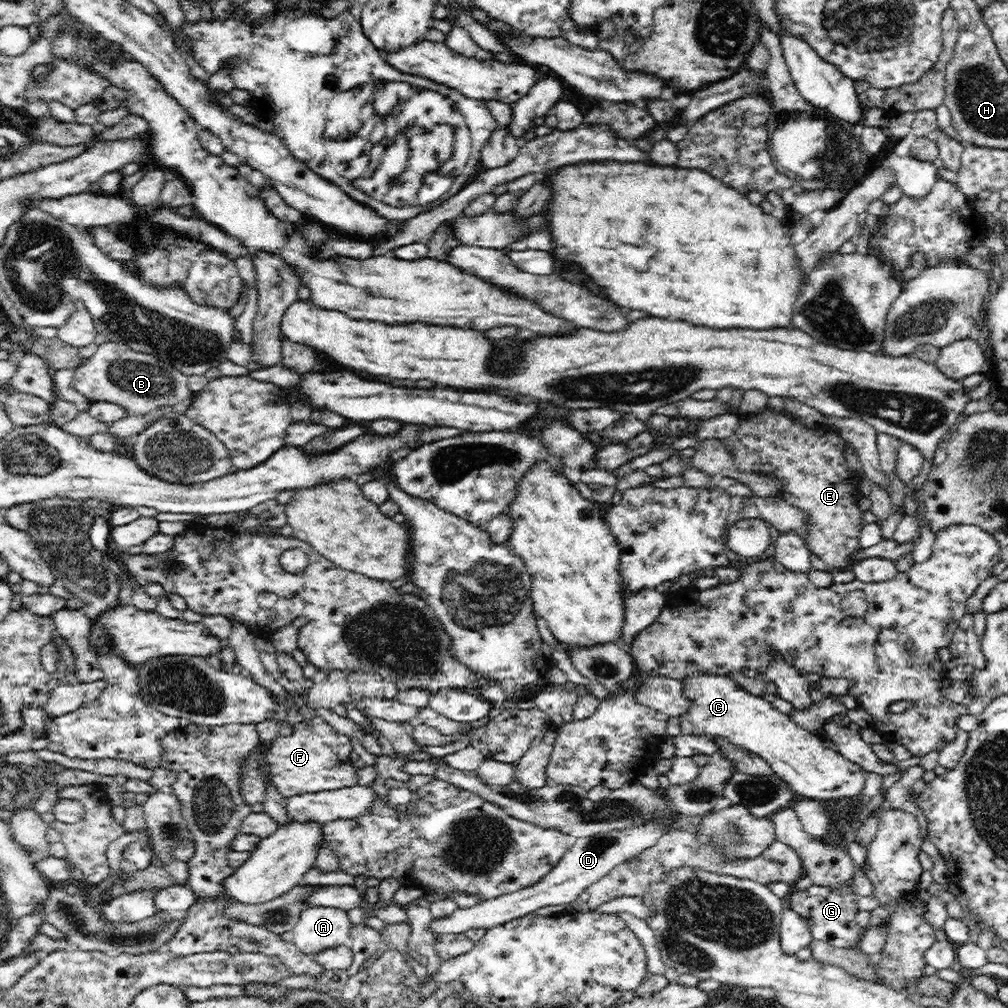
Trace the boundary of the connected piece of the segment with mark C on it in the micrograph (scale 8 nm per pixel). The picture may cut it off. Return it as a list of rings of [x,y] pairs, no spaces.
[[[700,672],[698,676],[682,678],[681,685],[685,699],[690,703],[688,710],[679,717],[684,735],[711,736],[713,739],[728,740],[728,743],[758,755],[770,765],[776,775],[789,784],[789,788],[796,794],[797,798],[811,798],[812,800],[822,800],[825,803],[827,800],[856,798],[861,794],[865,785],[865,770],[862,767],[838,752],[834,752],[830,748],[824,748],[822,739],[818,740],[817,733],[804,730],[798,724],[792,722],[788,715],[776,710],[772,703],[744,691],[728,676]]]

